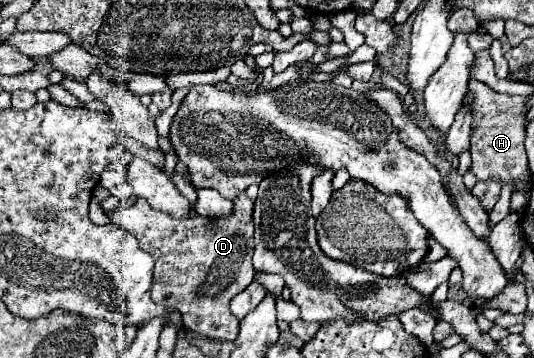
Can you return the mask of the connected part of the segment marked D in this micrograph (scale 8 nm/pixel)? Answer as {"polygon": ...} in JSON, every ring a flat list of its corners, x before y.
{"polygon":[[242,192,234,200,234,206,236,208,228,218,212,220,214,226,198,216,174,222,170,214,154,210,144,198,138,198,128,208,120,206,114,212,114,218,110,218,122,230,134,234,140,246,154,256,152,300,178,310,188,330,220,340,236,340,240,322,230,314,228,302,254,280,254,200]]}

